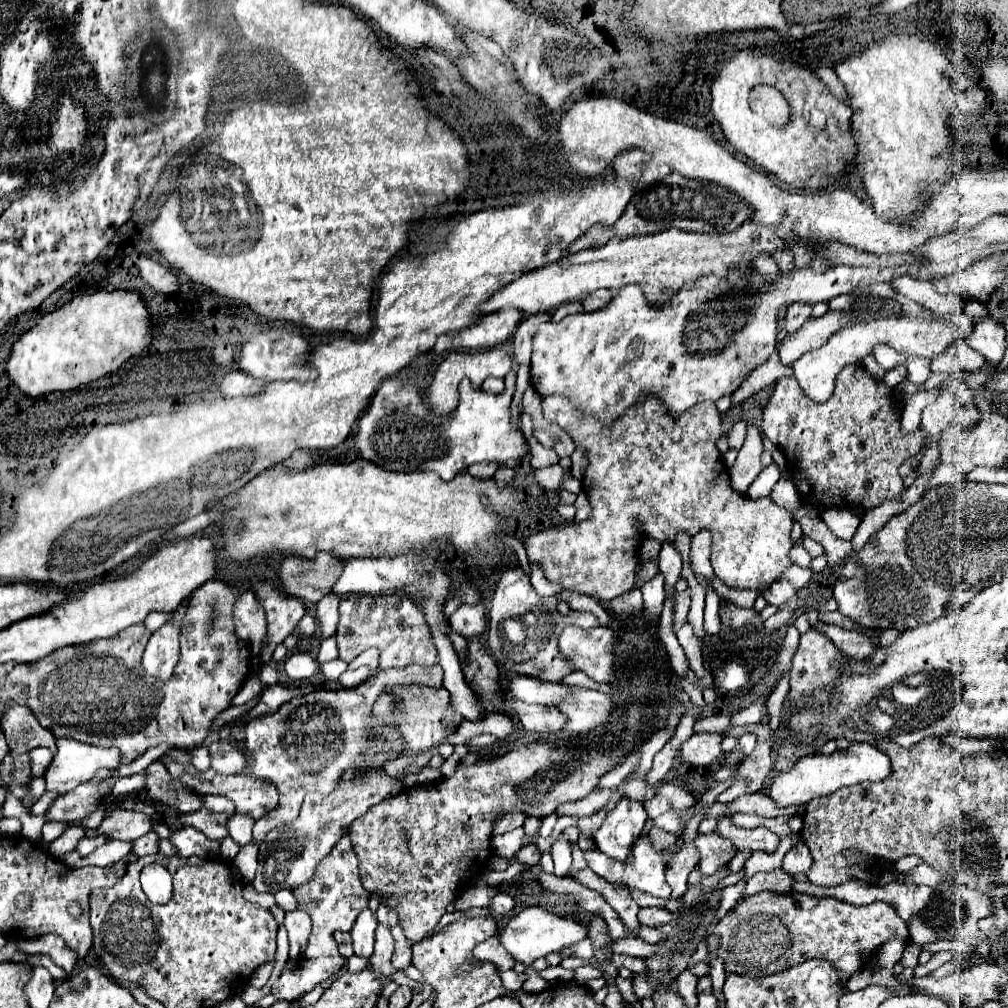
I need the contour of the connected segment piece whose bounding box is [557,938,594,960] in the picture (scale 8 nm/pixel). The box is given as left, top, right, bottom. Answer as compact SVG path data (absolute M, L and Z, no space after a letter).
M586 938L586 942L578 942L576 946L570 946L568 950L562 950L562 952L557 952L562 954L562 956L578 956L578 958L594 958L594 948L592 948L592 940Z

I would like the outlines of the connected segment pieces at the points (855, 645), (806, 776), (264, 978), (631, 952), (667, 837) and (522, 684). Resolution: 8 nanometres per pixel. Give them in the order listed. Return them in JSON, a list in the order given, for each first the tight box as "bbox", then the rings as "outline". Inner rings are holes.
[{"bbox":[814,622,874,658],"outline":[[[816,622],[814,624],[820,632],[824,632],[836,648],[840,648],[842,654],[846,656],[852,656],[852,658],[868,658],[872,652],[874,652],[874,644],[870,640],[868,634],[864,632],[856,632],[856,630],[846,630],[846,628],[840,628],[840,626],[834,626],[834,624],[826,624],[826,622]]]},{"bbox":[766,744,892,806],"outline":[[[852,744],[848,750],[836,750],[832,756],[806,756],[790,772],[778,772],[772,780],[772,786],[766,790],[778,806],[792,806],[792,804],[808,804],[812,798],[830,796],[832,792],[854,786],[860,782],[882,782],[892,774],[892,764],[888,754],[878,750],[874,744]]]},{"bbox":[250,964,272,988],"outline":[[[266,964],[266,966],[258,968],[258,970],[254,972],[254,976],[252,976],[250,984],[252,984],[252,986],[256,986],[256,988],[262,988],[262,986],[268,982],[268,978],[270,978],[270,972],[272,972],[272,964]]]},{"bbox":[612,936,656,958],"outline":[[[628,936],[624,940],[616,940],[612,944],[612,950],[616,954],[628,954],[628,956],[636,956],[636,958],[646,958],[646,954],[654,952],[654,948],[656,948],[654,944],[646,944],[634,936]]]},{"bbox":[650,828,678,850],"outline":[[[652,828],[650,830],[650,844],[656,848],[656,850],[666,850],[666,848],[670,848],[670,844],[674,844],[678,838],[674,836],[674,834],[670,834],[670,832],[666,832],[666,830],[662,830],[662,828]]]},{"bbox":[506,678,572,706],"outline":[[[512,678],[506,692],[512,698],[518,698],[526,704],[542,704],[542,706],[556,706],[564,700],[564,696],[572,688],[566,684],[544,684],[532,678]]]}]

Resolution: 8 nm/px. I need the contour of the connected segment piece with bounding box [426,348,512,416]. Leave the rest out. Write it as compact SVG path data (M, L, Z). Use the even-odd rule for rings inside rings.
M492 348L492 350L484 350L484 352L450 352L444 358L444 362L438 366L434 380L426 392L426 400L432 406L432 412L436 412L440 416L450 416L452 410L456 410L456 406L458 406L456 388L462 382L462 378L468 378L472 388L478 390L488 376L504 378L508 374L510 366L512 366L512 354L504 352L502 348Z

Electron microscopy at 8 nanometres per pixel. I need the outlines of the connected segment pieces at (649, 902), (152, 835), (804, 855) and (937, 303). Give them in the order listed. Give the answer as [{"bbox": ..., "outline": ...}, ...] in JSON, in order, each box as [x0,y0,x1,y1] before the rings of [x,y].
[{"bbox":[628,890,664,908],"outline":[[[628,890],[628,892],[632,894],[632,898],[636,900],[636,904],[638,904],[640,908],[644,908],[644,906],[662,906],[662,902],[664,902],[664,900],[656,898],[656,896],[650,896],[650,894],[640,892],[640,890]]]},{"bbox":[134,832,160,856],"outline":[[[148,832],[148,834],[144,834],[142,838],[134,840],[134,854],[138,854],[138,856],[158,854],[158,852],[160,852],[158,842],[160,842],[160,836],[158,836],[156,832]]]},{"bbox":[782,844,812,874],"outline":[[[800,844],[800,846],[794,846],[786,858],[784,858],[784,864],[782,864],[782,870],[790,872],[790,874],[806,874],[812,866],[812,854],[808,850],[806,844]]]},{"bbox":[892,276,952,314],"outline":[[[902,276],[902,278],[896,278],[896,282],[892,282],[892,288],[908,296],[910,300],[918,302],[920,306],[932,310],[934,314],[950,314],[952,310],[948,306],[948,296],[940,296],[934,290],[934,282],[922,282],[910,276]]]}]

